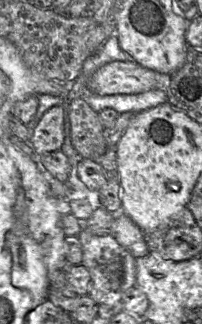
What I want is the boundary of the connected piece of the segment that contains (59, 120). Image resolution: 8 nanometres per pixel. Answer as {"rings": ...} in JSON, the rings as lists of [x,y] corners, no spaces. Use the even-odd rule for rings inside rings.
{"rings":[[[53,106],[31,128],[30,144],[36,157],[47,152],[62,150],[65,119],[66,107]]]}

